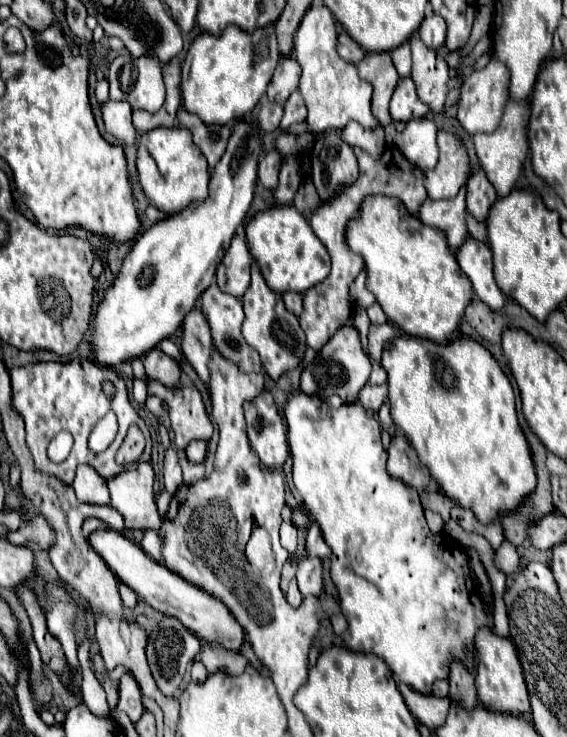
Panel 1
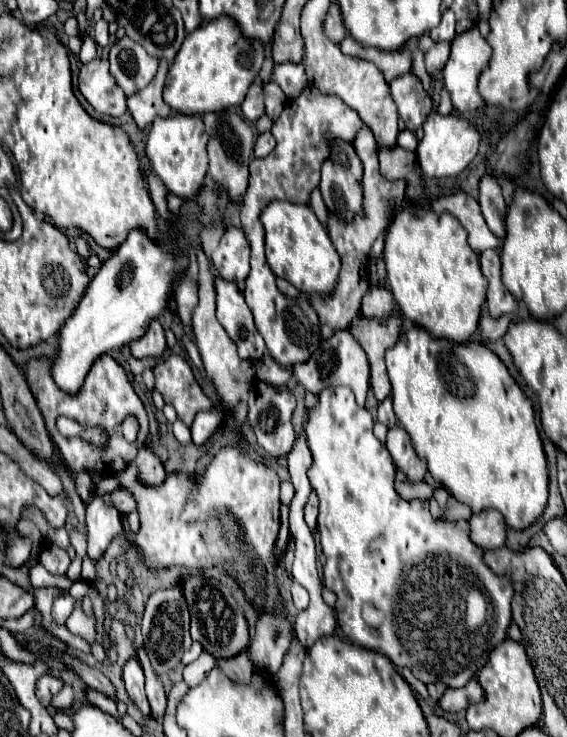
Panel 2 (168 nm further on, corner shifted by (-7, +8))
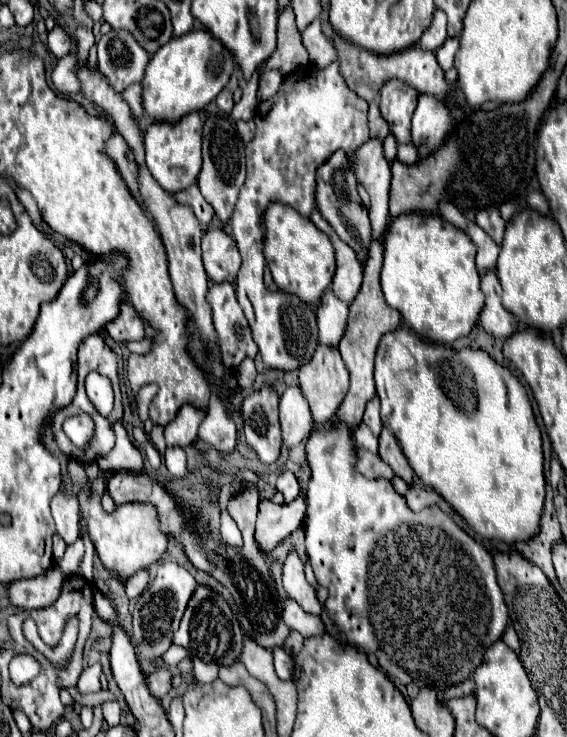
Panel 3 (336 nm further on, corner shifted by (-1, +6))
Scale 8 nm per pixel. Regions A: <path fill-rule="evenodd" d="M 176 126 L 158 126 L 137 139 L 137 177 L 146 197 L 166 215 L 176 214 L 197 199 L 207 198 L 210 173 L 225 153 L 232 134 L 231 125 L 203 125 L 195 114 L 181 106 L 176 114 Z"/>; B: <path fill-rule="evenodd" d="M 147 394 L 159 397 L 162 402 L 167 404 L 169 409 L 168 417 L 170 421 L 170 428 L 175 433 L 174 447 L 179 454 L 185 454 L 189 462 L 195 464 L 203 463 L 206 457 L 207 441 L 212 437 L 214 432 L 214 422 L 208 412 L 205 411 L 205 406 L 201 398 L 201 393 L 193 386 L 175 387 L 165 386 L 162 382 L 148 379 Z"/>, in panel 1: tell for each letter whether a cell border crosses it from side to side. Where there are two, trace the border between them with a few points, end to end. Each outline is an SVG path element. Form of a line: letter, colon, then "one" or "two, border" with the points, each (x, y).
A: two, border (177, 125), (184, 126), (190, 132), (193, 142), (211, 171)
B: two, border (206, 441), (201, 438), (193, 439), (186, 445), (184, 453)

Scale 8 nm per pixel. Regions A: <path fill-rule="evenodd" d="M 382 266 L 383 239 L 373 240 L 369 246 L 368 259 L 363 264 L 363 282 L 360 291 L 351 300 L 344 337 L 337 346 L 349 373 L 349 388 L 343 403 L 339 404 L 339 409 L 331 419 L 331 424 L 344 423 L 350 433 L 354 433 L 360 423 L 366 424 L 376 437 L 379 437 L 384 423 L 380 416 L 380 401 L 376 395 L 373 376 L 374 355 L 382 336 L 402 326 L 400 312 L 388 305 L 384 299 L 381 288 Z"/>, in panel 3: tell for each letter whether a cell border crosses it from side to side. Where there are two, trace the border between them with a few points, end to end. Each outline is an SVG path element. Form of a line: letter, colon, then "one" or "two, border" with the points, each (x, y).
A: two, border (375, 395), (364, 405), (361, 417), (362, 422)

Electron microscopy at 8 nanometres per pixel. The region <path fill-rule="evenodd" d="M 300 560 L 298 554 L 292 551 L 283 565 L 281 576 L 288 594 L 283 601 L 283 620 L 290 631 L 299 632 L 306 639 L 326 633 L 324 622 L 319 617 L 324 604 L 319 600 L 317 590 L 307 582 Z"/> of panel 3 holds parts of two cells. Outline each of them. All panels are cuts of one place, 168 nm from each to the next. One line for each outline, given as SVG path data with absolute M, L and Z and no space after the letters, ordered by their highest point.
M295 551L290 552L283 565L282 581L287 596L297 602L307 614L320 615L324 604L317 596L317 590L304 576L304 565Z
M289 597L283 601L283 607L283 620L290 631L299 632L304 639L326 633L324 622L319 615L307 614L297 602Z

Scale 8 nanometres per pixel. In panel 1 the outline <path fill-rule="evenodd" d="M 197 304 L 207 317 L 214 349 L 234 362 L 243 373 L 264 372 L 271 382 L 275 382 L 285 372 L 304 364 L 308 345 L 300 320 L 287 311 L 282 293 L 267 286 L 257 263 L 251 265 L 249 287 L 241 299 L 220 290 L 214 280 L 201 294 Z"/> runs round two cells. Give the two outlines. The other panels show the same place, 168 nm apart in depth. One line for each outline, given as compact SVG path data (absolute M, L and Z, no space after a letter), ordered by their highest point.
M252 263L250 268L250 283L247 291L240 299L244 310L242 334L247 345L259 353L264 374L270 377L271 382L278 380L285 372L304 364L306 334L300 326L298 316L291 314L285 308L282 293L274 292L267 286L259 265Z
M214 280L201 294L199 303L197 304L207 317L214 349L219 351L223 357L234 362L245 374L263 373L264 368L259 353L256 353L251 346L247 345L247 341L244 340L242 334L244 310L240 299L220 290L217 281Z

